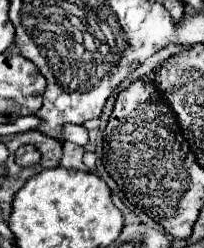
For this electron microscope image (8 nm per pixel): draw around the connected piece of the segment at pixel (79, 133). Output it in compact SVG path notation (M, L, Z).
M66 125L64 127L64 139L72 141L76 145L86 145L88 143L88 131L82 125Z

